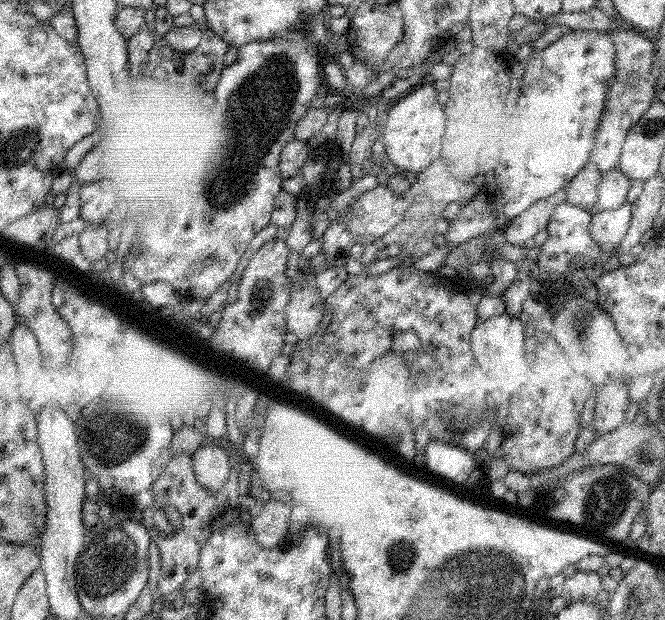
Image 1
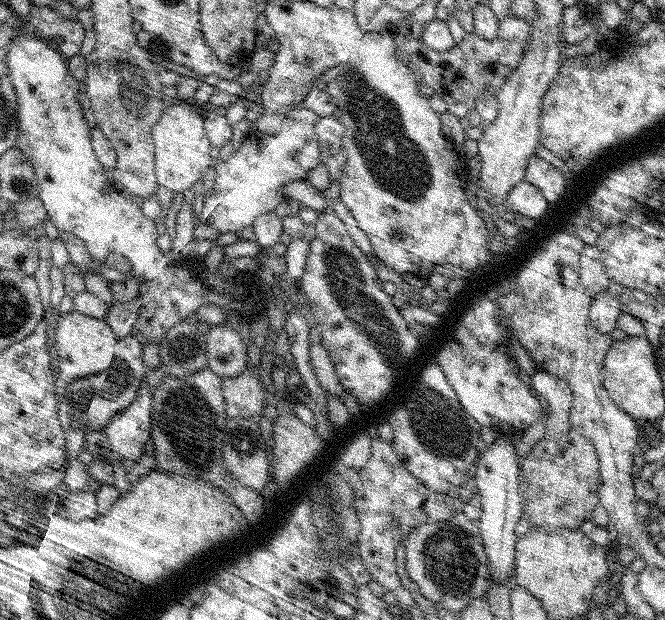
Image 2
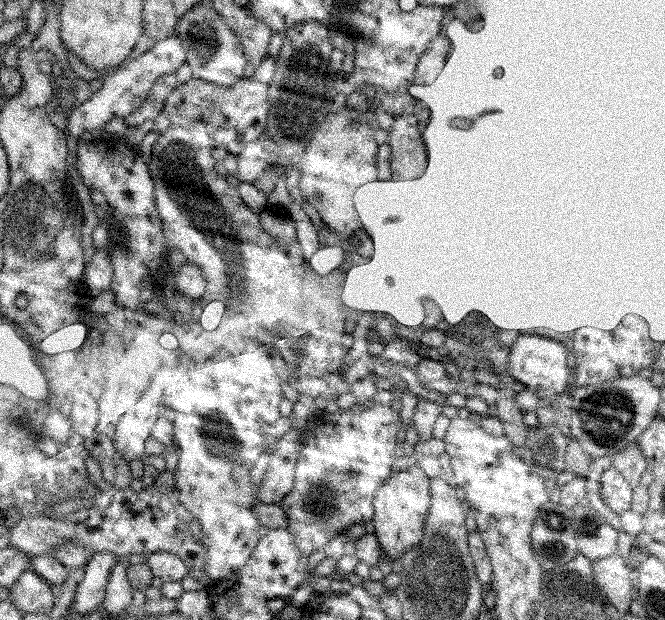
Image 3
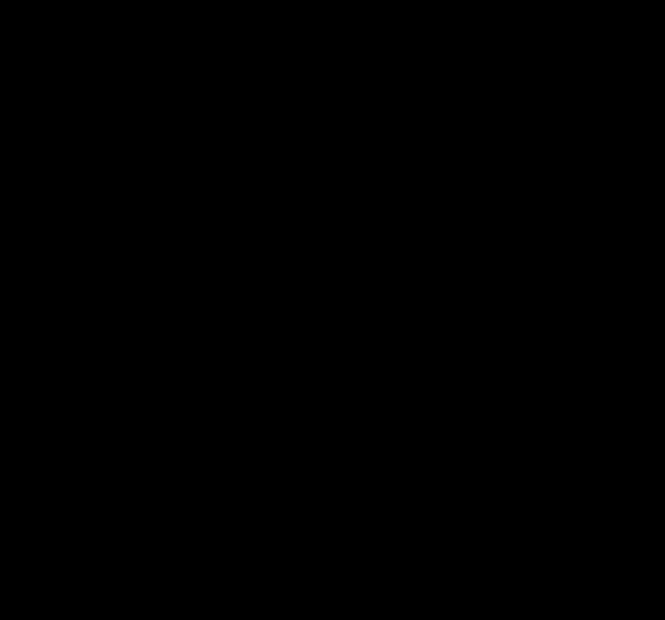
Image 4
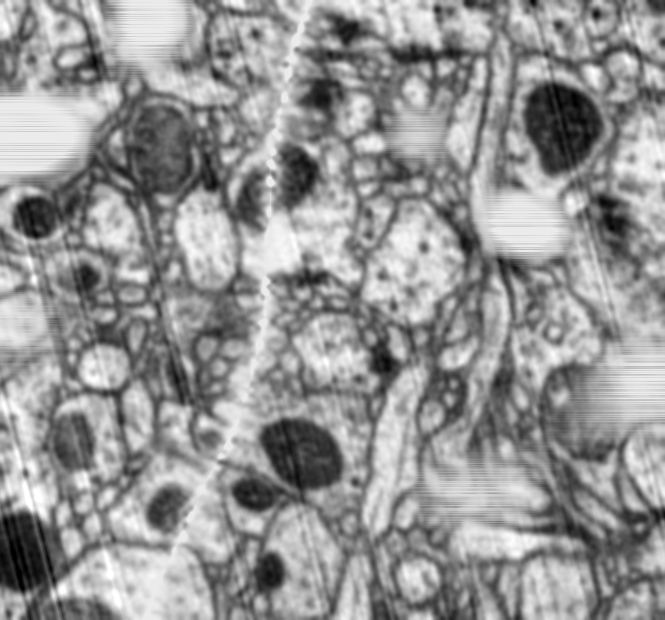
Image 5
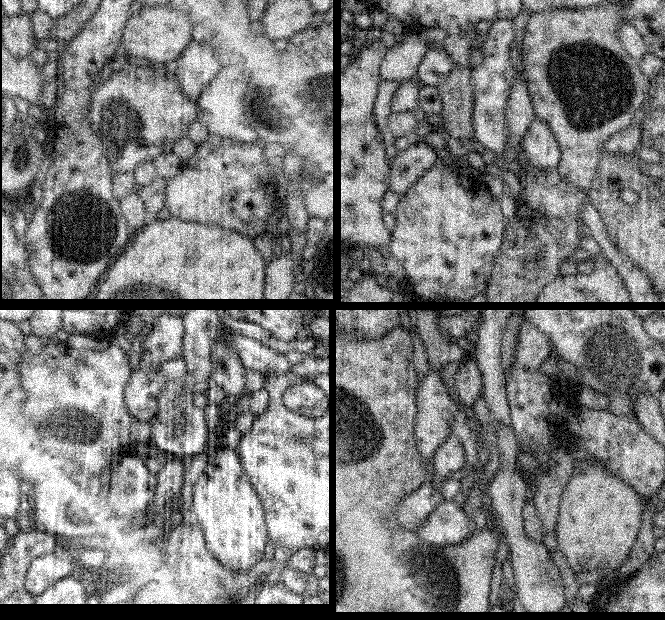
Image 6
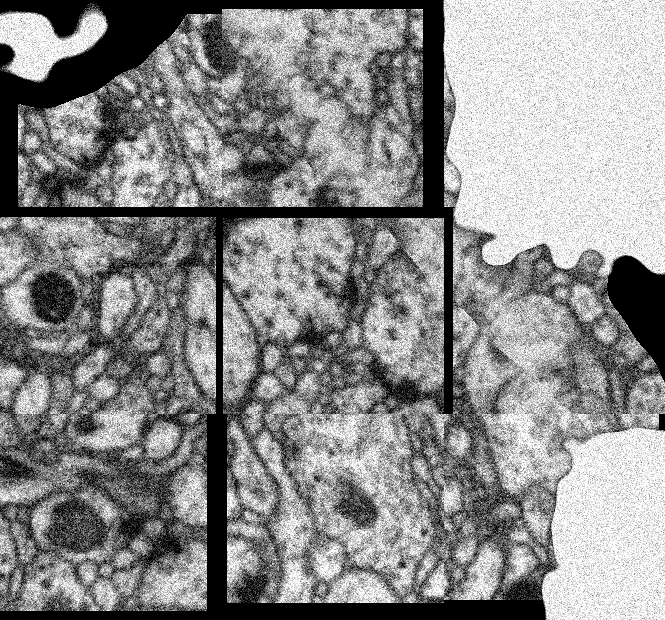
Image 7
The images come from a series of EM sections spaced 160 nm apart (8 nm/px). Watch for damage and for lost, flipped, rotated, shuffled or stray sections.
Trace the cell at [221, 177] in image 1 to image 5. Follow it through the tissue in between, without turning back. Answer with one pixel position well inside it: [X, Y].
[422, 260]

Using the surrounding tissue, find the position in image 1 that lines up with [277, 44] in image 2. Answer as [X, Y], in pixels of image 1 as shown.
[323, 36]

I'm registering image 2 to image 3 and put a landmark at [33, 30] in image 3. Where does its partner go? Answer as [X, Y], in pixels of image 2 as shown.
[617, 530]

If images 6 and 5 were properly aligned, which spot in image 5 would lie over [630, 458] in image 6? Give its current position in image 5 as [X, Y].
[590, 508]

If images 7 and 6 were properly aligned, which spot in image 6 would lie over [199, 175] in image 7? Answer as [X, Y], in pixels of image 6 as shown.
[213, 367]

